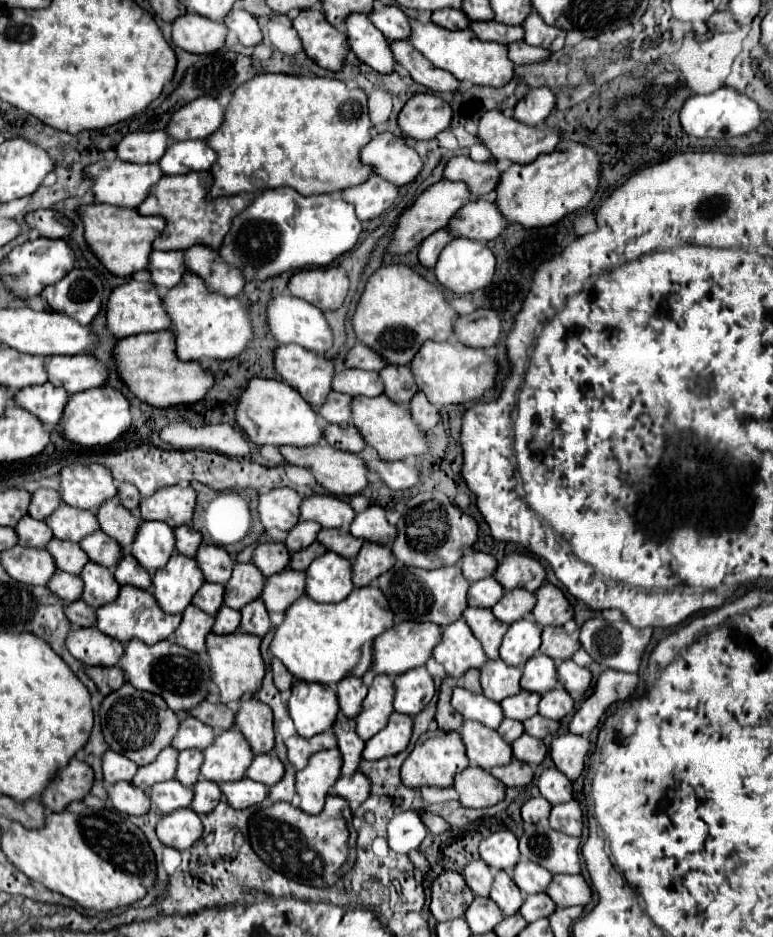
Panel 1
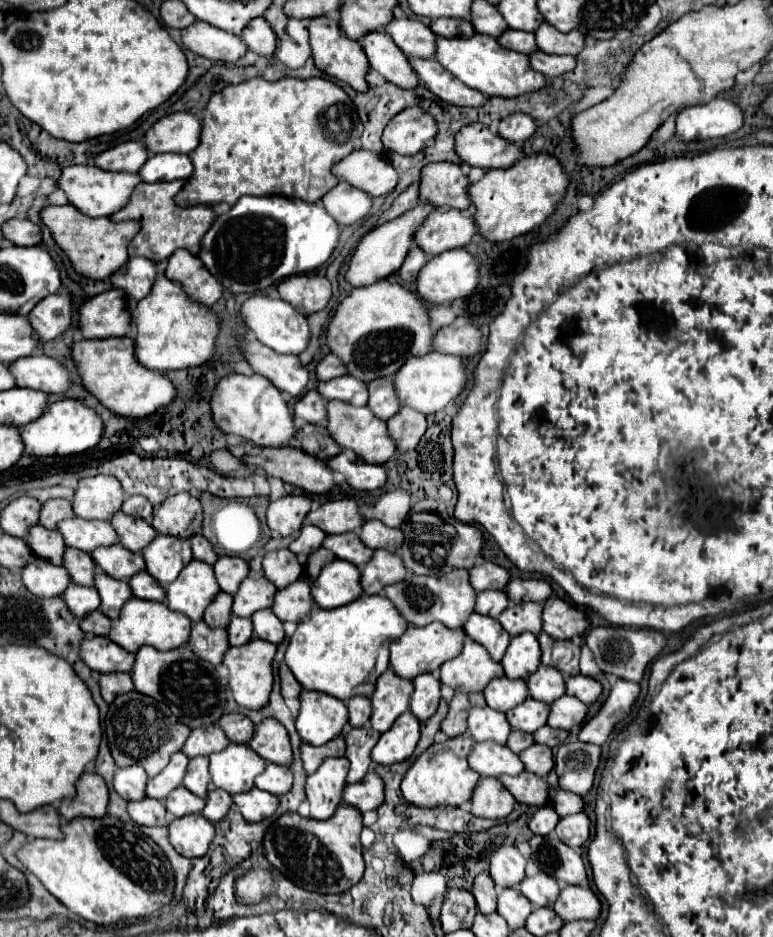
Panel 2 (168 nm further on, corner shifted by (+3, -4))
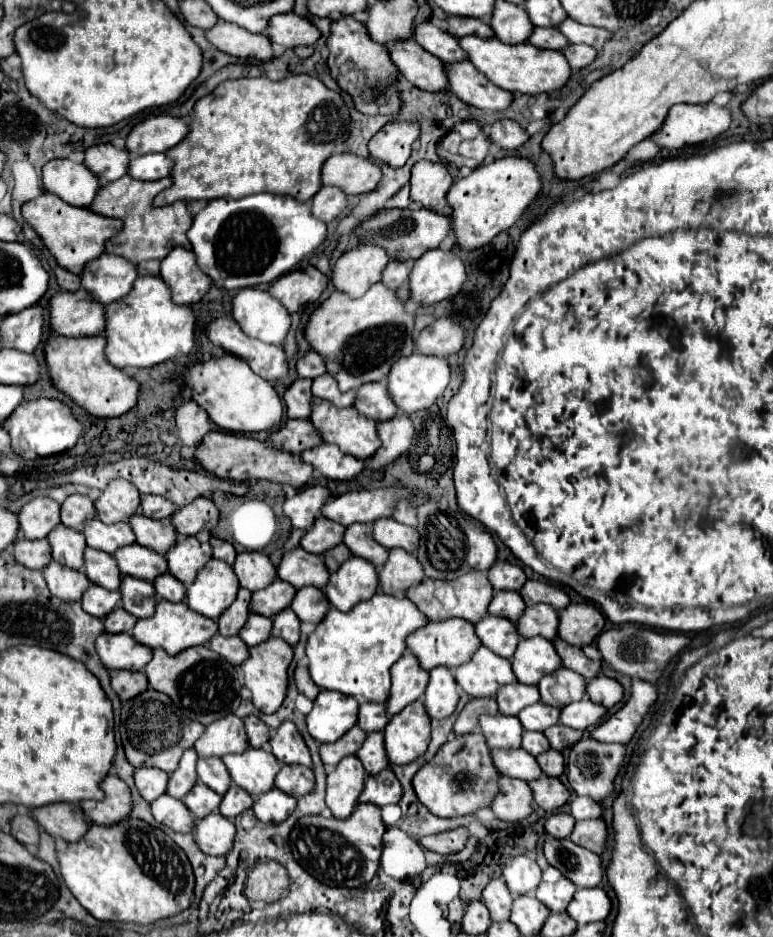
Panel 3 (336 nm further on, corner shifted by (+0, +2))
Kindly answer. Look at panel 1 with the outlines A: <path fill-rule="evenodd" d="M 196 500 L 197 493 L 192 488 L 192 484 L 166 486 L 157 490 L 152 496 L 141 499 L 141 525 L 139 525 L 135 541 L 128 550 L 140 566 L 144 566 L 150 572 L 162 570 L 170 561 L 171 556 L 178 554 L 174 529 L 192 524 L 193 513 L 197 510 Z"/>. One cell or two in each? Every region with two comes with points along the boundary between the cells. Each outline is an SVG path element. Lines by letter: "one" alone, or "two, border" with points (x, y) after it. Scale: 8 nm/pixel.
A: two, border (142, 521), (164, 521), (174, 528)

